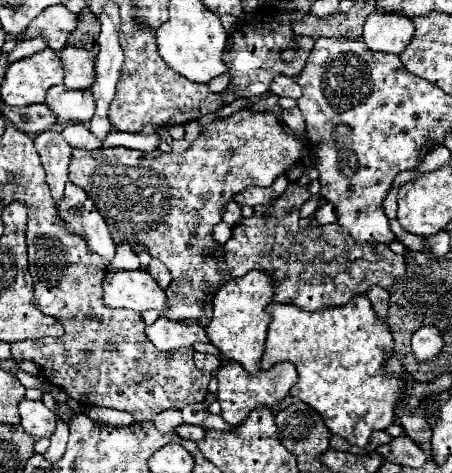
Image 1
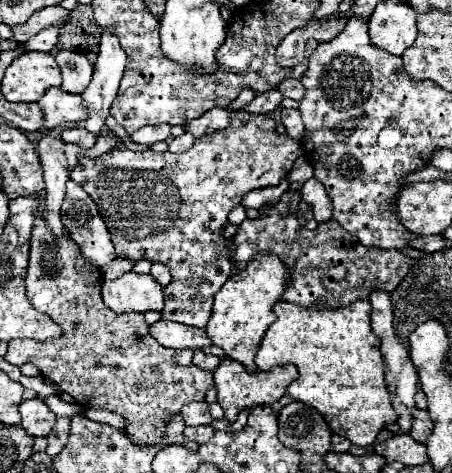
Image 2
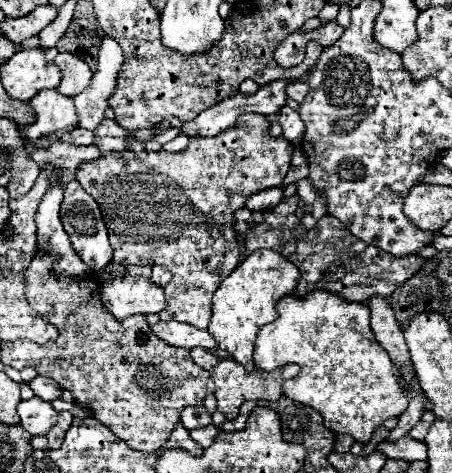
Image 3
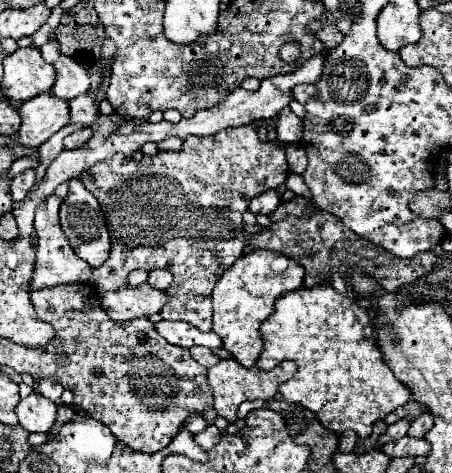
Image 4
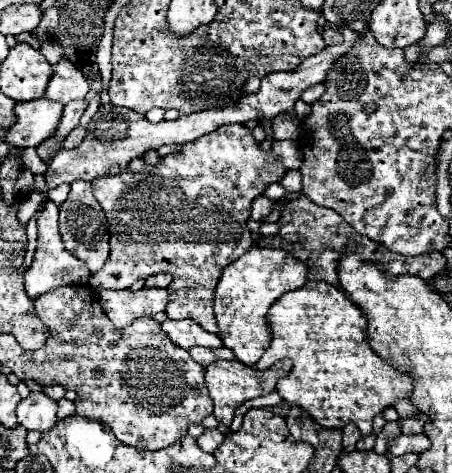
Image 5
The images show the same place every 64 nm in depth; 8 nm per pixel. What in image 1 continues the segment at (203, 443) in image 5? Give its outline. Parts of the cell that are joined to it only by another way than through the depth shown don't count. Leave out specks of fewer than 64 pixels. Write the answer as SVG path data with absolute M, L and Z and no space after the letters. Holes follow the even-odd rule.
M182 424L182 426L178 426L176 432L178 432L182 438L186 438L186 440L194 440L194 442L204 440L204 436L206 436L206 430L204 430L202 426L190 426L190 424Z

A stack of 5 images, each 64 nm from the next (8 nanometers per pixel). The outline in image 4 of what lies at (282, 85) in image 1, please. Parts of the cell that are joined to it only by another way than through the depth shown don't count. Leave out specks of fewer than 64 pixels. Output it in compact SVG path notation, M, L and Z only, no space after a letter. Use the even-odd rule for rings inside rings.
M302 84L302 86L296 86L296 88L292 90L292 94L294 94L294 98L296 98L300 104L306 104L306 102L316 94L316 88L314 88L312 84Z

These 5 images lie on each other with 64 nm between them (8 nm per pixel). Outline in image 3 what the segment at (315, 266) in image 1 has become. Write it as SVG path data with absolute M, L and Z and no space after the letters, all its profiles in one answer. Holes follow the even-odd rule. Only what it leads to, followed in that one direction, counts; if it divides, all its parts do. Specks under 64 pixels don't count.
M297 194L288 200L284 198L276 208L264 210L262 224L250 222L250 232L246 234L246 254L252 254L256 248L270 248L300 268L302 282L298 282L294 290L296 296L304 296L312 290L328 290L352 302L366 302L372 296L388 298L404 280L408 280L408 276L414 276L426 264L426 258L418 254L396 258L376 246L356 240L352 232L340 228L340 222L334 216L320 218L316 226L308 230L296 214L300 203Z

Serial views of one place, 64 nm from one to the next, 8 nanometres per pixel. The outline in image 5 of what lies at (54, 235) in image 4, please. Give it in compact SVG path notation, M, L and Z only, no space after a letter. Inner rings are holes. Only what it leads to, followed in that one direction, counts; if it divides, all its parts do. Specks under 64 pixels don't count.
M48 200L42 214L38 216L38 248L36 248L36 254L34 254L34 262L32 262L30 270L26 270L26 274L24 274L26 294L32 300L36 300L44 292L50 292L50 290L60 288L60 286L84 282L88 276L90 276L88 268L64 248L60 234L58 234L58 206L52 200Z

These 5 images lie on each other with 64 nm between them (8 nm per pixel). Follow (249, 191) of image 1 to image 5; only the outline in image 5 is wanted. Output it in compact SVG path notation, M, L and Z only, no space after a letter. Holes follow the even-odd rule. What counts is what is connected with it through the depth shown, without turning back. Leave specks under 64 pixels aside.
M258 196L252 204L252 214L250 216L252 216L252 220L260 222L270 214L270 210L272 210L272 200L268 200L266 196Z

